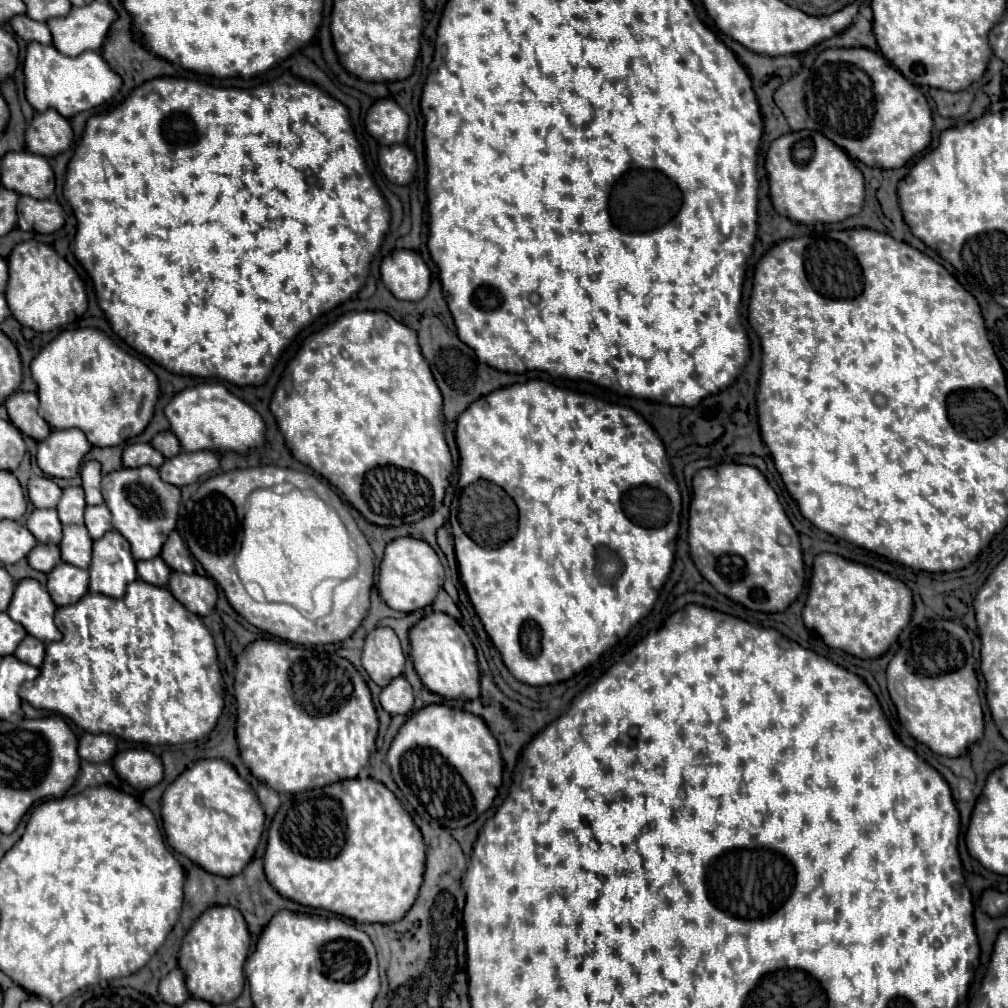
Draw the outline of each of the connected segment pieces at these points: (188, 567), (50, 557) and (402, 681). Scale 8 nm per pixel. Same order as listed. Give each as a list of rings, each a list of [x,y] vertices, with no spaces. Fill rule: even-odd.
[[[172,531],[162,547],[162,559],[168,563],[172,571],[182,571],[182,573],[194,573],[194,559],[180,539],[178,531]]]
[[[38,543],[28,555],[28,563],[36,571],[44,571],[44,573],[52,571],[52,567],[56,567],[60,561],[62,561],[62,557],[60,557],[58,545],[42,545],[42,543]]]
[[[404,675],[392,679],[392,683],[382,689],[380,705],[390,715],[408,715],[412,711],[414,693],[412,693],[412,685],[408,683],[408,679]]]

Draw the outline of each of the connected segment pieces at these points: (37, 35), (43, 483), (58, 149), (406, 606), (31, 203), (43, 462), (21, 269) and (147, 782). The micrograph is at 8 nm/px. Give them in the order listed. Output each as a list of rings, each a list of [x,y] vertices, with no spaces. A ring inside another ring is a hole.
[[[16,15],[10,21],[10,25],[12,25],[14,33],[18,37],[22,37],[24,41],[38,41],[38,43],[44,43],[44,45],[50,45],[52,43],[52,35],[50,35],[46,23],[34,21],[28,15]]]
[[[30,477],[28,481],[28,497],[34,507],[56,507],[60,501],[62,489],[48,477]]]
[[[56,111],[36,113],[26,129],[26,149],[36,155],[54,157],[72,145],[70,121]]]
[[[396,537],[384,549],[384,559],[378,567],[378,591],[388,607],[396,611],[416,611],[432,605],[444,579],[444,565],[436,551],[422,539]]]
[[[18,199],[18,227],[23,231],[54,233],[65,223],[65,213],[52,199]]]
[[[54,429],[48,439],[38,443],[38,467],[48,477],[76,477],[84,455],[92,449],[84,431]]]
[[[40,241],[18,243],[8,257],[8,267],[10,267],[10,281],[6,287],[6,299],[8,299],[8,307],[10,307],[12,315],[16,317],[16,321],[20,325],[32,327],[34,331],[52,331],[60,325],[66,325],[70,319],[84,315],[84,311],[86,311],[84,281],[74,271],[74,267],[54,251],[54,247],[40,243]]]
[[[126,749],[114,757],[112,767],[138,791],[158,785],[164,777],[162,761],[148,749]]]

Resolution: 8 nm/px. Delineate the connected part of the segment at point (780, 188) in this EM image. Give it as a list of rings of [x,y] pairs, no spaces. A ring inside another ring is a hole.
[[[792,131],[772,141],[766,153],[770,197],[774,209],[798,223],[836,223],[860,213],[864,205],[864,177],[844,149],[818,131]]]

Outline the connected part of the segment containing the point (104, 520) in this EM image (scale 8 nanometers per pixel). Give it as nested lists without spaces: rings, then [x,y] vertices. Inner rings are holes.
[[[88,505],[84,513],[84,521],[92,539],[100,539],[104,533],[112,531],[112,515],[106,505]]]

